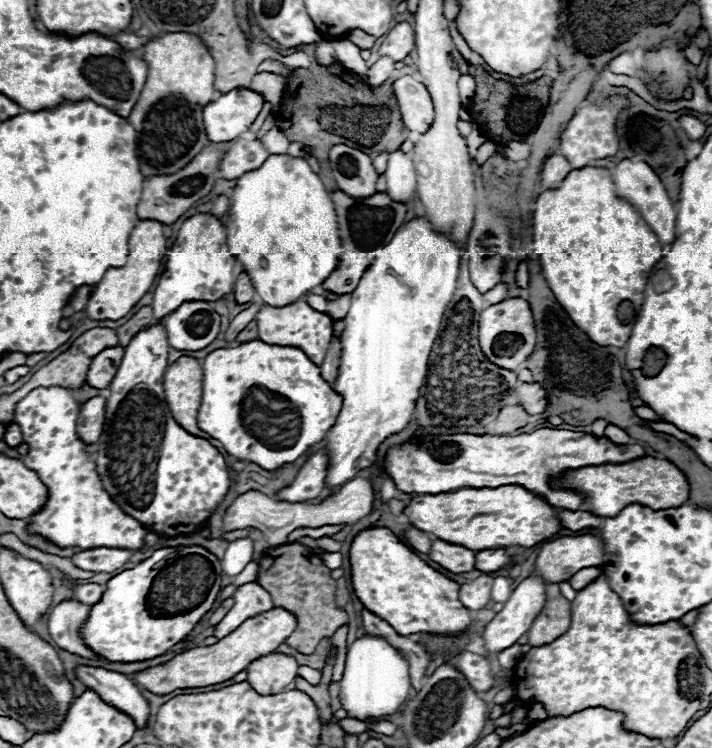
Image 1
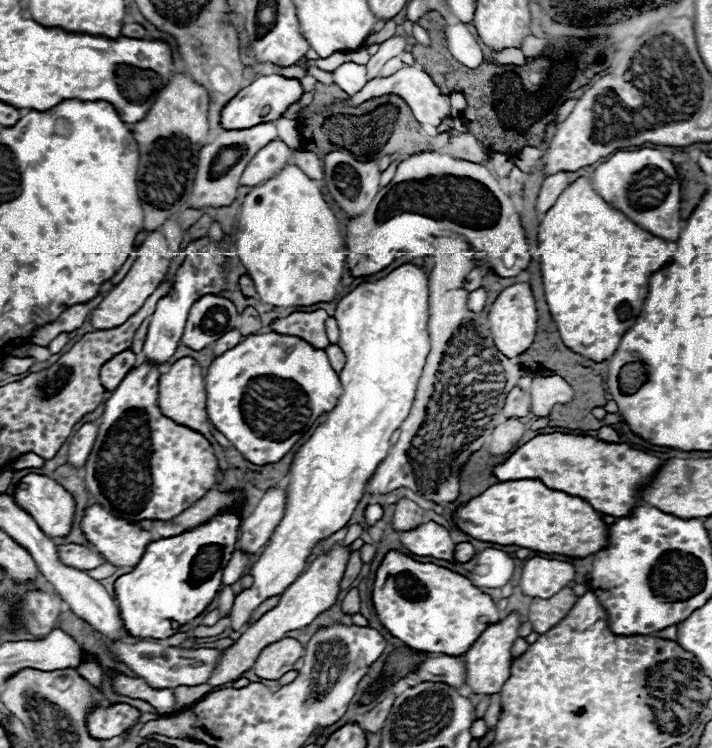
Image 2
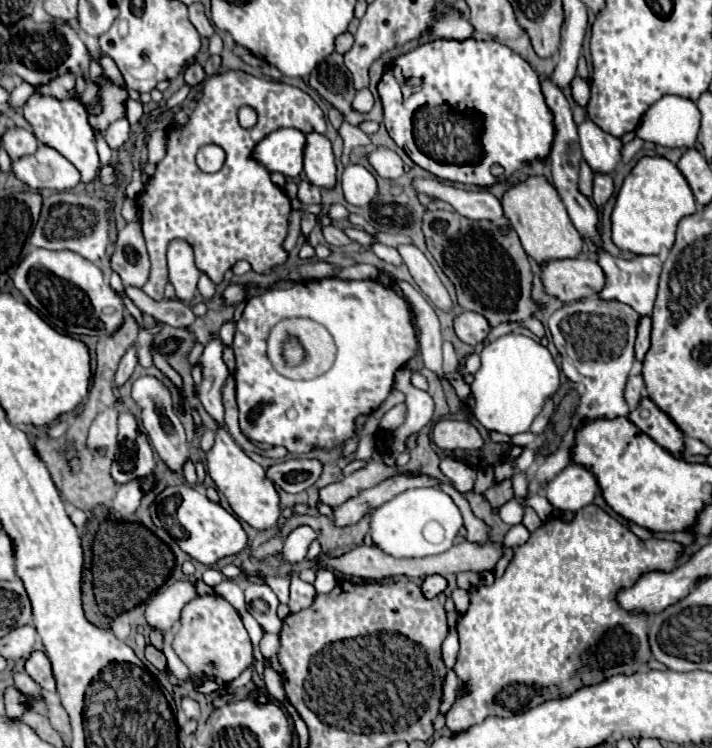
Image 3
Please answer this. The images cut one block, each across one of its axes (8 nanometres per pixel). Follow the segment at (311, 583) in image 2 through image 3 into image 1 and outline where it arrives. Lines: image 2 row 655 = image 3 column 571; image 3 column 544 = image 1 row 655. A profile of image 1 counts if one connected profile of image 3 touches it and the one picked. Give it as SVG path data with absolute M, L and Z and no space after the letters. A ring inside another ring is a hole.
M272 608L266 610L254 618L248 618L240 628L236 628L232 634L222 638L220 642L212 646L198 646L192 648L184 654L178 654L166 664L148 668L144 672L134 674L136 684L154 692L154 694L168 694L176 688L200 688L200 686L210 686L210 684L220 684L236 676L238 672L246 670L248 664L260 656L266 656L268 652L274 652L280 644L286 642L286 638L296 630L298 620L292 612L284 608Z

